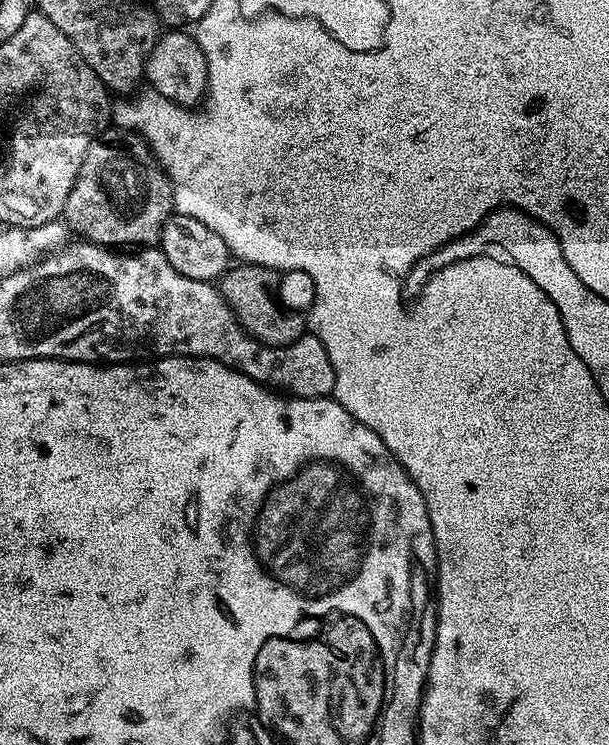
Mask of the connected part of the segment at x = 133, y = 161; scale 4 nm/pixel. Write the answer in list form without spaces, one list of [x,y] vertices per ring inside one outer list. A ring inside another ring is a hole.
[[[93,142],[88,148],[70,198],[66,198],[62,219],[69,233],[77,232],[81,241],[101,246],[159,245],[162,226],[174,212],[168,175],[151,154],[131,156],[120,148],[100,143]]]

